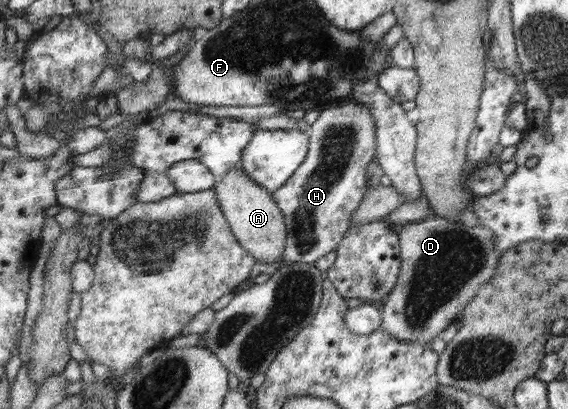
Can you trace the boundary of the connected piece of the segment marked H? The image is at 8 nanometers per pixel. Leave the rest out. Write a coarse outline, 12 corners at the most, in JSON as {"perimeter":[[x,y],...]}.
{"perimeter":[[322,108],[308,159],[272,193],[283,262],[339,247],[367,195],[376,118]]}

